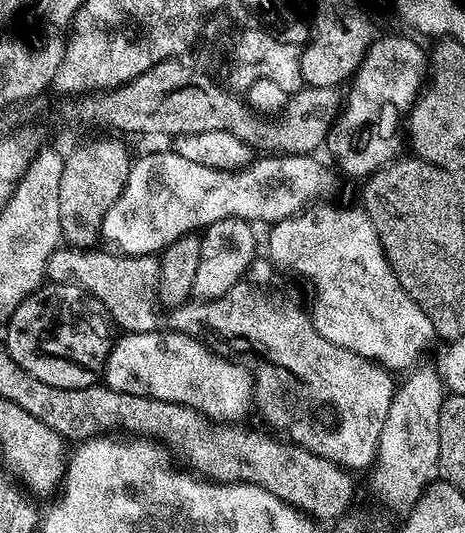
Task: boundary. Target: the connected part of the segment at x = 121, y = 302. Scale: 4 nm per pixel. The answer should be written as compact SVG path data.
M59 247L48 259L46 277L60 285L75 285L88 291L106 309L111 322L123 332L147 333L153 330L151 301L152 288L158 272L159 260L149 254L119 255L101 253L101 248L76 249Z

